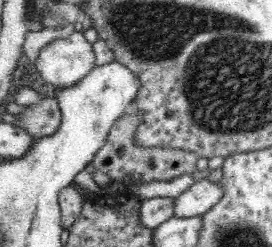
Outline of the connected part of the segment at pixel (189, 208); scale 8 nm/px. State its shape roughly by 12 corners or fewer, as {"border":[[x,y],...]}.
{"border":[[201,179],[176,200],[175,218],[209,213],[223,183]]}

